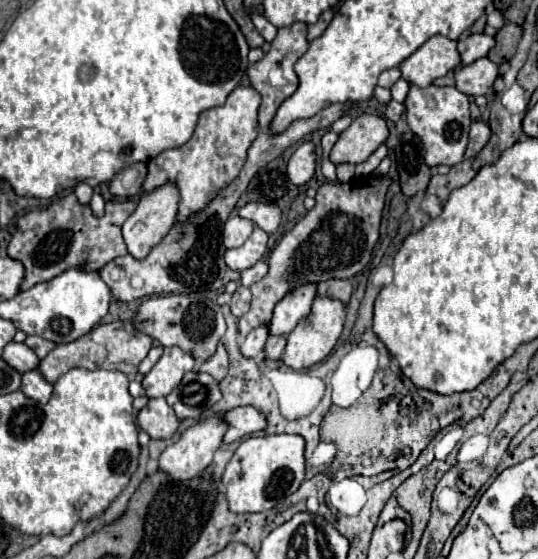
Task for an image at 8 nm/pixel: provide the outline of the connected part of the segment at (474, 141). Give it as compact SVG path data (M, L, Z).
M474 121L472 129L470 129L470 141L468 141L468 149L466 149L466 159L478 155L478 151L488 143L490 139L490 127L484 121Z

